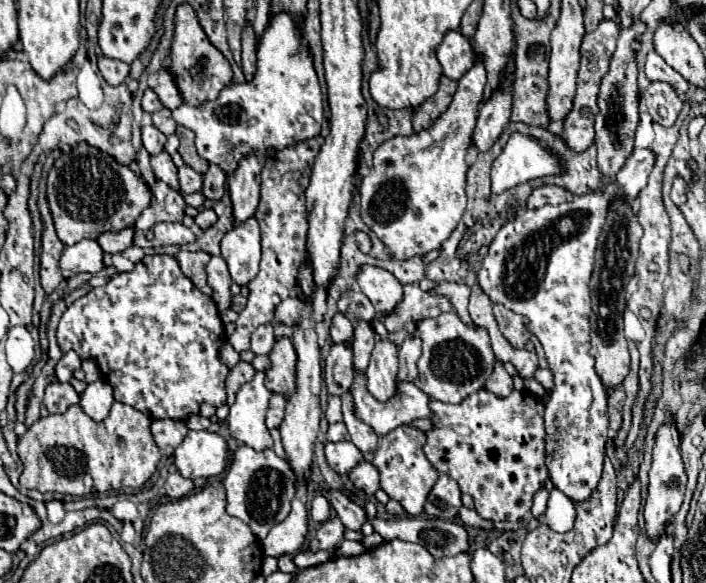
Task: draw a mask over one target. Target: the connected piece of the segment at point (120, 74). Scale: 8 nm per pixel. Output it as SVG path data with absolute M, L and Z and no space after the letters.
M100 56L98 58L98 68L104 76L104 80L110 84L110 86L118 86L122 84L126 78L128 78L128 70L130 66L122 60L112 60L112 58L106 58L106 56Z

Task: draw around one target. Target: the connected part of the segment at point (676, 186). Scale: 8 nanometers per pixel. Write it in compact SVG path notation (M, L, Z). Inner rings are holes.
M676 176L674 184L672 184L672 194L670 194L670 198L672 198L672 202L674 202L676 206L680 206L680 204L686 202L686 188L688 188L686 180L680 178L680 176Z

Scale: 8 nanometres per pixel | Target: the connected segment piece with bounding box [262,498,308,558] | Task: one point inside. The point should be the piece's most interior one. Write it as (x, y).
(285, 538)

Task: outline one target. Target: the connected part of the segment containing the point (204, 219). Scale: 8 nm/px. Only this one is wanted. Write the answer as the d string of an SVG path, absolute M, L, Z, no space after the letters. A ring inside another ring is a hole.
M200 210L194 220L196 220L196 224L198 224L200 228L208 228L208 226L214 224L216 214L214 214L214 210Z

